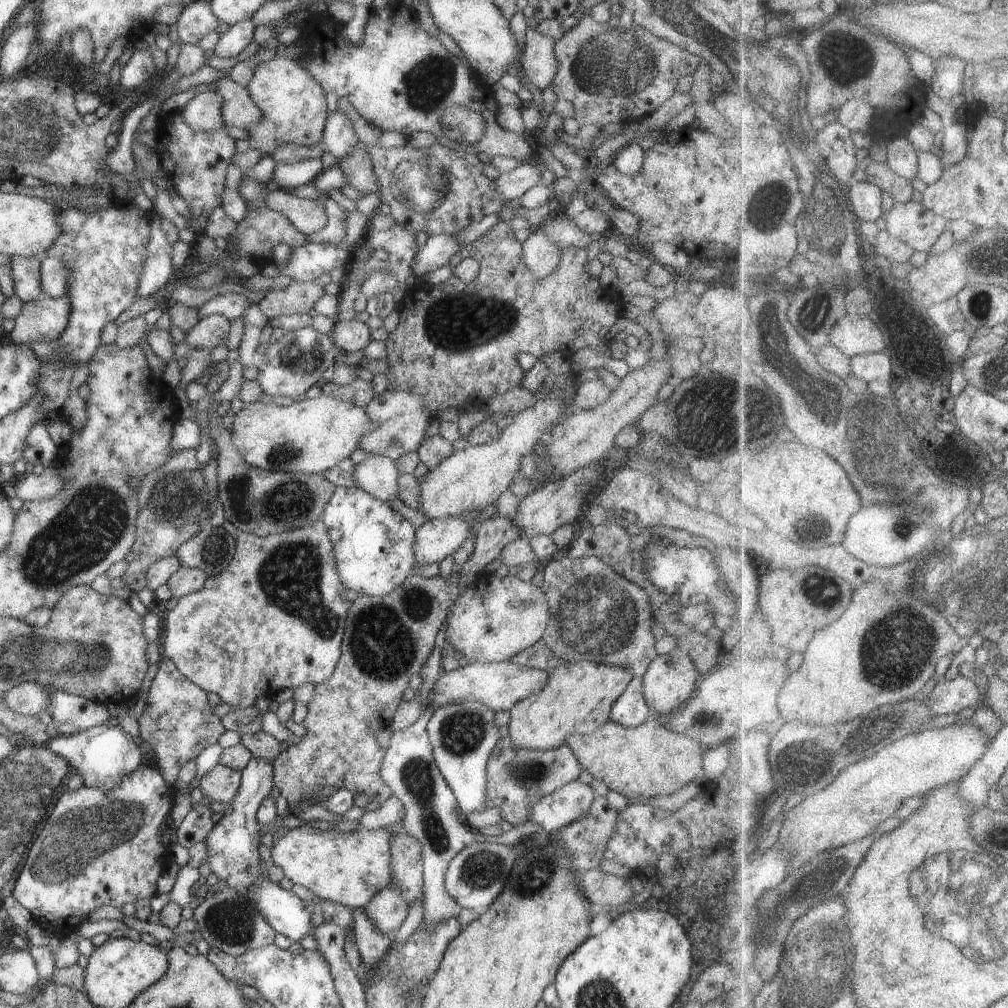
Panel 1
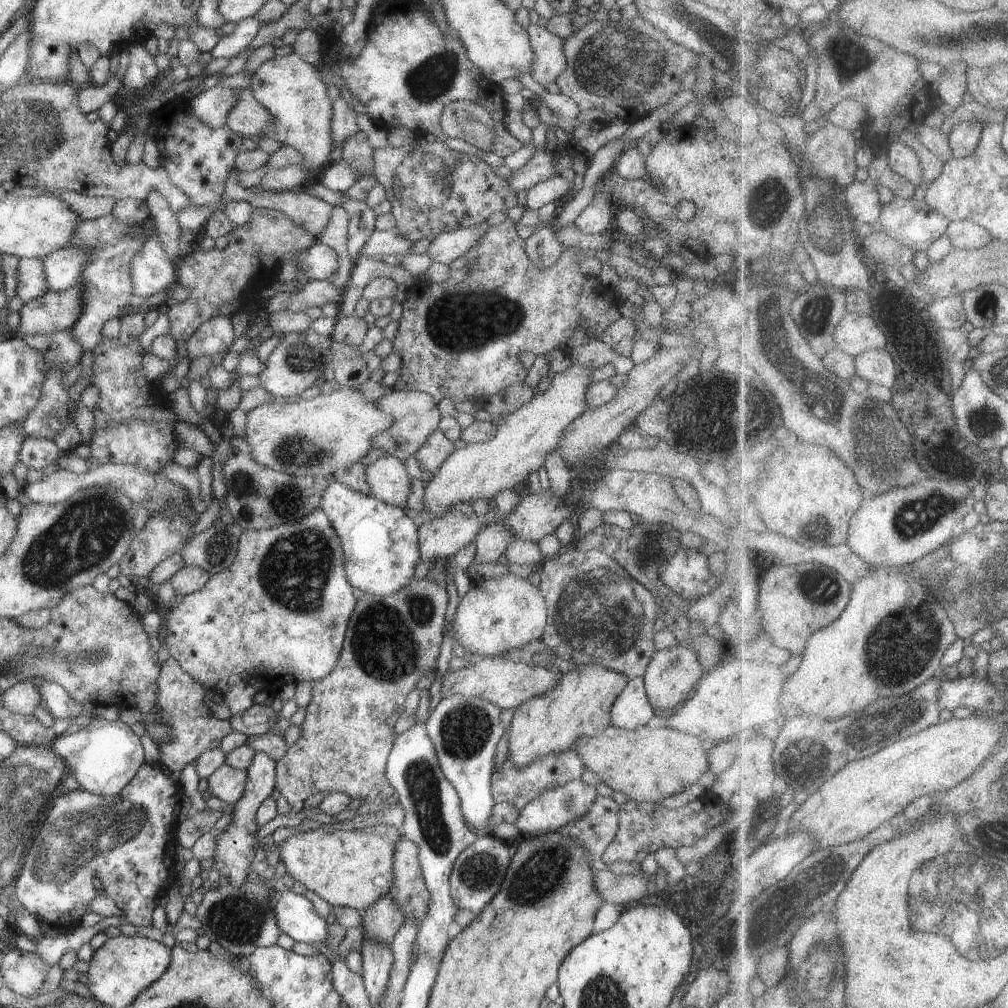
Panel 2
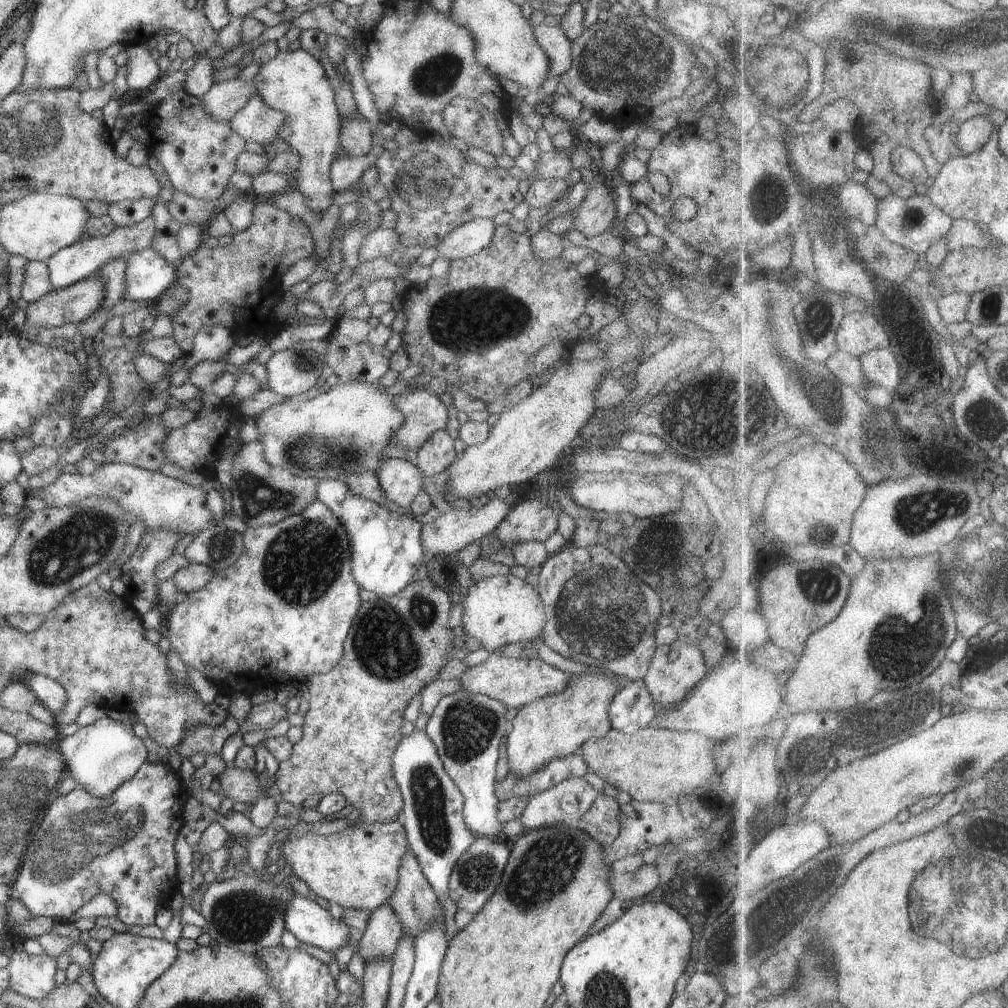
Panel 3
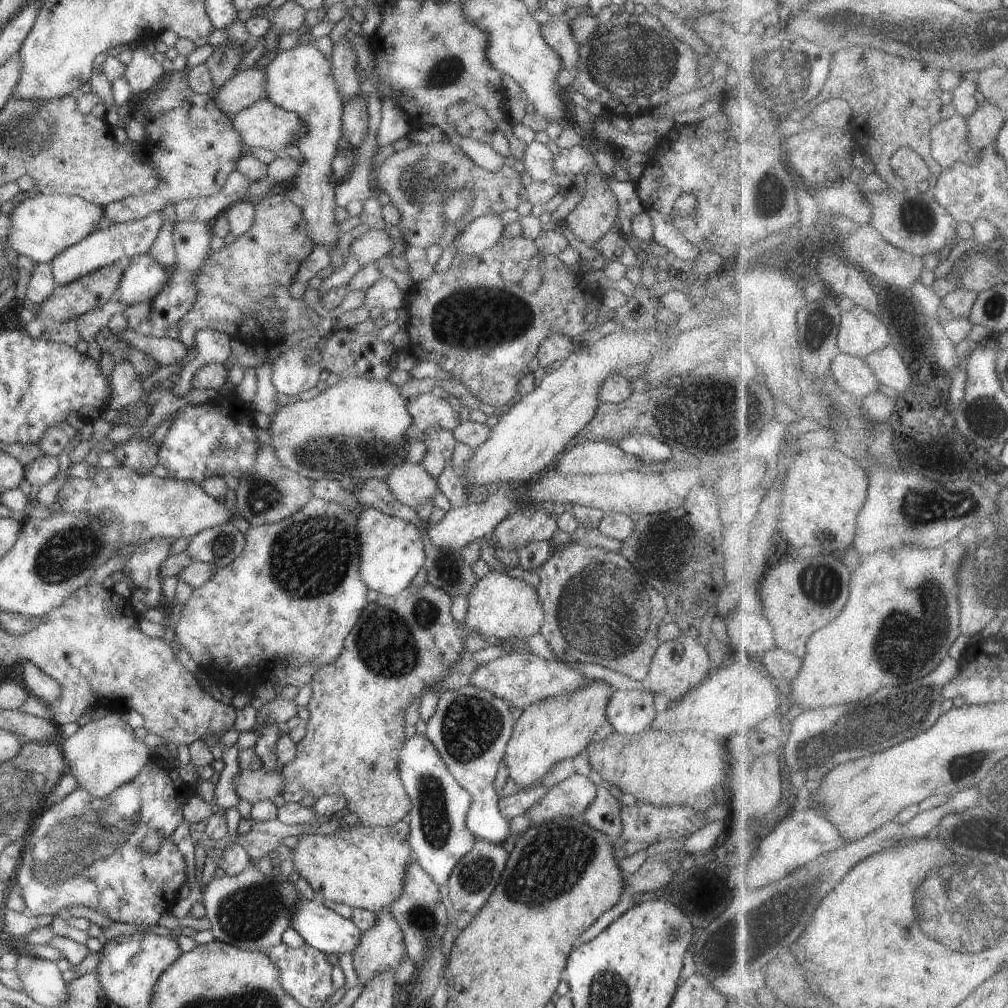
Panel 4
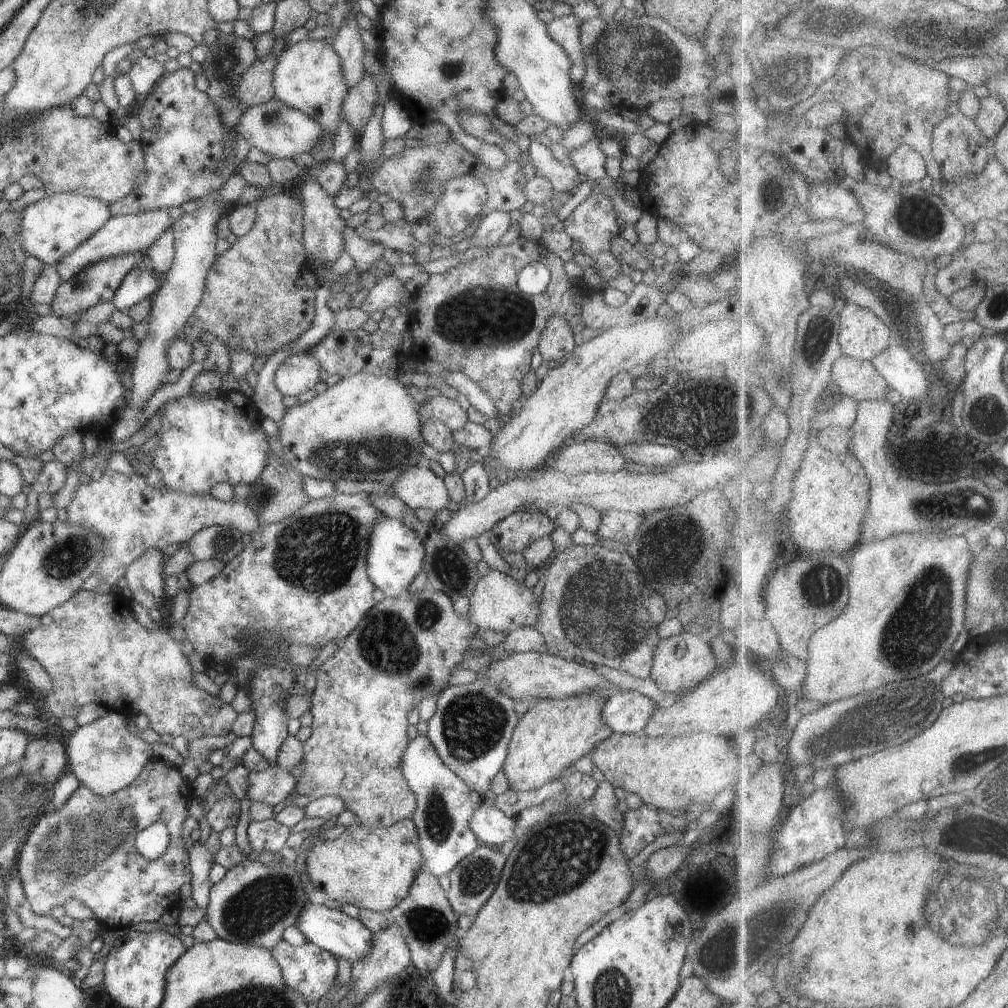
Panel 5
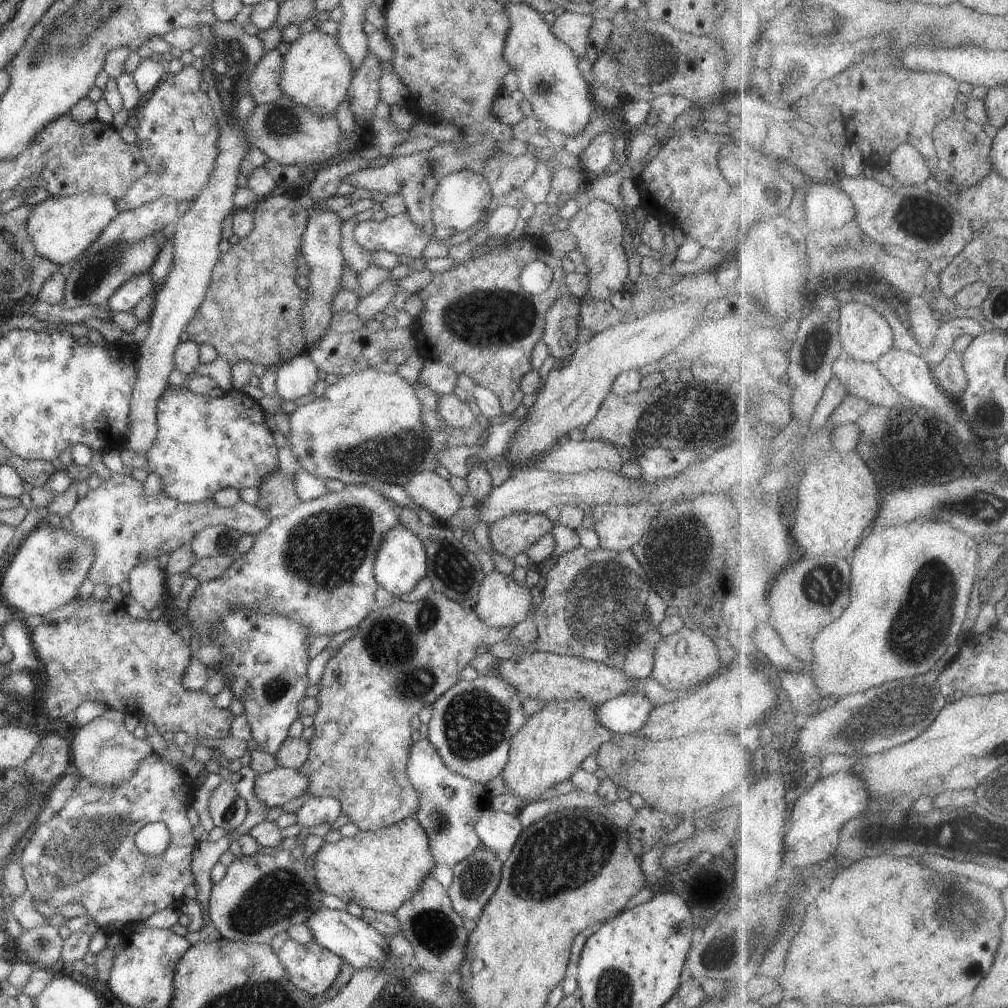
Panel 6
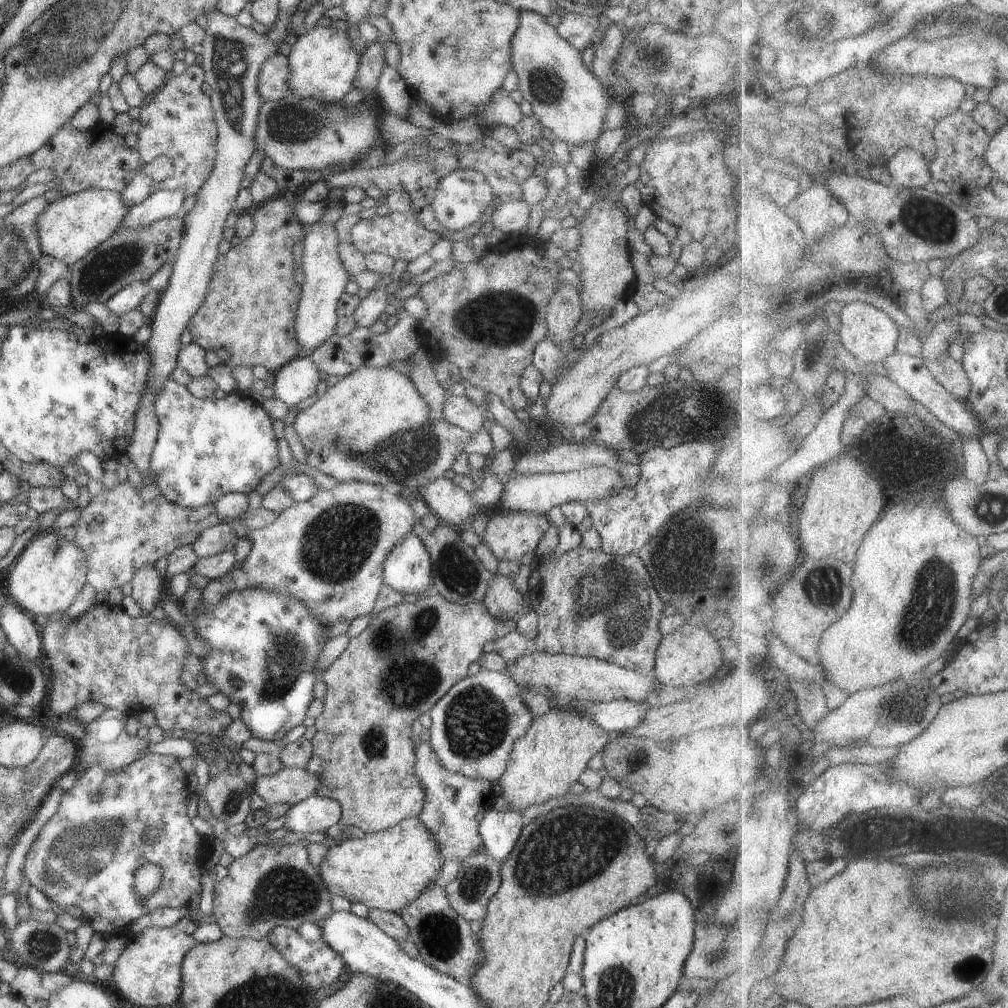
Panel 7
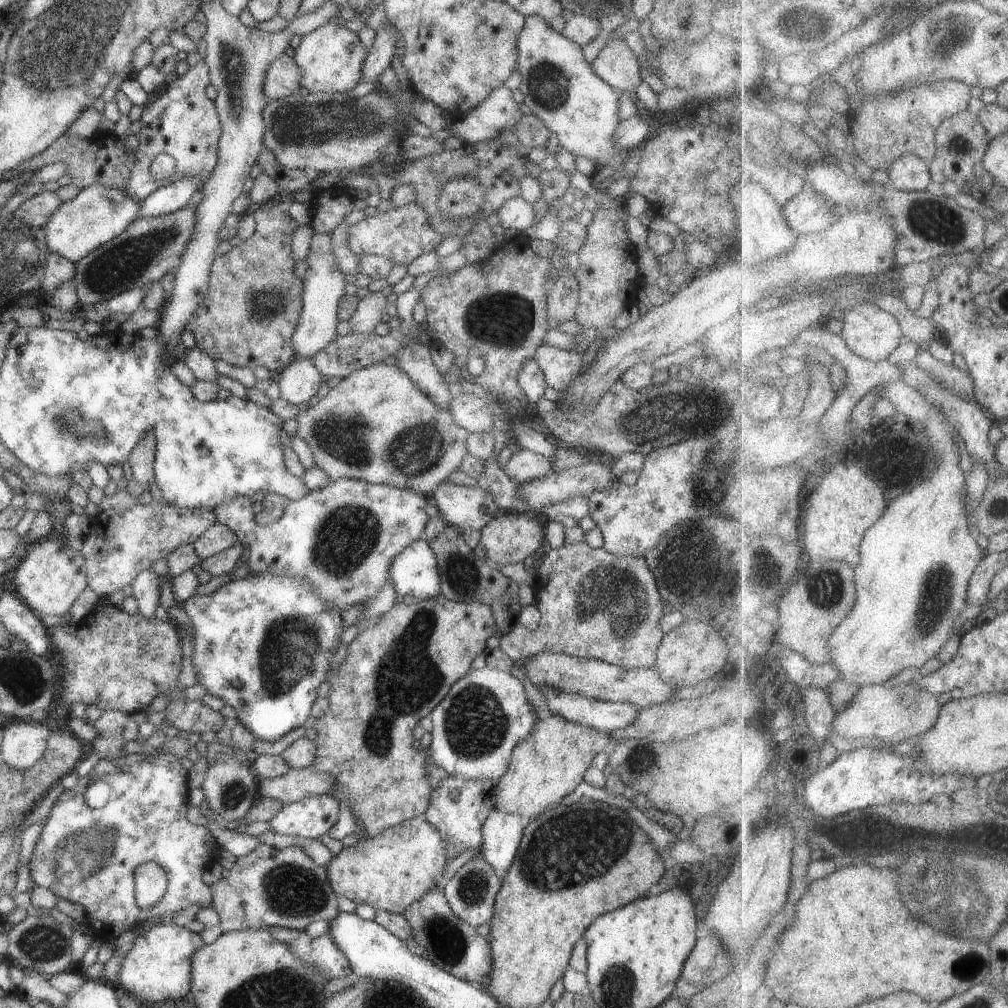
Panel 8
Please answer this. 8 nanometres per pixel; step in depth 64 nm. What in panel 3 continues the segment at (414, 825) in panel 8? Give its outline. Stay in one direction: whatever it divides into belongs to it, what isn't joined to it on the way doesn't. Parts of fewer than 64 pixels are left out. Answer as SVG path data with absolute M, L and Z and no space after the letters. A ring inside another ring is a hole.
M401 819L385 823L368 823L360 828L350 826L341 833L319 836L312 833L301 838L288 838L282 846L282 855L286 859L287 873L305 882L312 893L324 898L328 903L343 908L361 909L368 913L376 907L388 903L398 881L401 859L409 849L406 832Z

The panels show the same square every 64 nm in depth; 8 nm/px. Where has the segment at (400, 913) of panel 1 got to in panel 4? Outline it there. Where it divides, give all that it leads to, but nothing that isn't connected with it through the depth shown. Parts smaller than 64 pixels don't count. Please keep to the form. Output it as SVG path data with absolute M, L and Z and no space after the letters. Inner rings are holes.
M382 909L376 913L375 923L361 934L358 946L353 950L353 967L359 976L359 982L364 986L371 978L385 970L392 971L401 965L406 955L405 938L389 909Z

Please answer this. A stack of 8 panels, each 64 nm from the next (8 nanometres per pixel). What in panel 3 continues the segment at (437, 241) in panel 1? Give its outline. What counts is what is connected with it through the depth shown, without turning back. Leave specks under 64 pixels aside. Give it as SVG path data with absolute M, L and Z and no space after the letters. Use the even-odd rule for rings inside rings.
M474 219L466 221L452 229L434 248L438 258L453 261L472 256L491 243L498 225L492 219Z

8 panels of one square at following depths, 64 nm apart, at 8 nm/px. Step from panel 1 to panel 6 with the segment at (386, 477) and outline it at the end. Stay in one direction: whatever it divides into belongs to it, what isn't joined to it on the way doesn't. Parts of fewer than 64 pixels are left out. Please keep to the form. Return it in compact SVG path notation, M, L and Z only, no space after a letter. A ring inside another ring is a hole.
M420 471L410 475L404 486L408 498L419 508L426 508L444 524L459 508L462 497L451 487L449 480L434 471Z

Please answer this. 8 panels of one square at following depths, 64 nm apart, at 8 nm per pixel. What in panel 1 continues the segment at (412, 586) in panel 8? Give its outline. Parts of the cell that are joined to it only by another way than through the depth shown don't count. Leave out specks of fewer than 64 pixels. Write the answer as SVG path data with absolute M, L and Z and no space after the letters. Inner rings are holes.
M334 488L334 494L328 500L321 520L328 530L328 536L334 544L336 556L336 572L346 589L355 590L359 595L382 597L398 588L404 580L415 572L416 558L414 558L414 542L416 542L416 528L394 511L389 503L373 498L370 494L358 488Z

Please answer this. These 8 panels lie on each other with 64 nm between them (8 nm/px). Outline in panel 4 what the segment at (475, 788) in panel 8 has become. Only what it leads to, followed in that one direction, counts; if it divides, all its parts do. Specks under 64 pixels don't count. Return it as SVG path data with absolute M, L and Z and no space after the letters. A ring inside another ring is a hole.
M416 733L404 741L397 769L410 796L411 807L404 820L409 824L409 845L413 856L440 887L449 882L458 861L478 839L466 826L470 793L455 781L436 747L423 734Z

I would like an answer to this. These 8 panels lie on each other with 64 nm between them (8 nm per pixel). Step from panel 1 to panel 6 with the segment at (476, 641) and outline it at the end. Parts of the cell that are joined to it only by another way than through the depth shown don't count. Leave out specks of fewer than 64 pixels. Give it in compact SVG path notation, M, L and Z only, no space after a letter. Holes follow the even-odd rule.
M494 569L482 579L482 584L478 591L478 598L472 606L472 610L477 614L480 621L487 627L494 628L514 628L523 620L526 620L532 613L532 593L526 584L515 581L512 576L505 575Z

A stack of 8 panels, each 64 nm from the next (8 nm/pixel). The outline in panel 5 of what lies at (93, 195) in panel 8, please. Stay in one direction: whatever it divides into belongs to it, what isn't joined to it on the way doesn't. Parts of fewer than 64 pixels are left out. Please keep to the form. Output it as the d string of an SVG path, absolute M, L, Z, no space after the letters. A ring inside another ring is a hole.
M76 193L45 195L42 199L22 209L19 220L19 244L28 257L37 258L46 265L56 265L61 258L70 254L79 244L87 241L92 234L102 228L110 217L109 205L94 197L85 197Z

